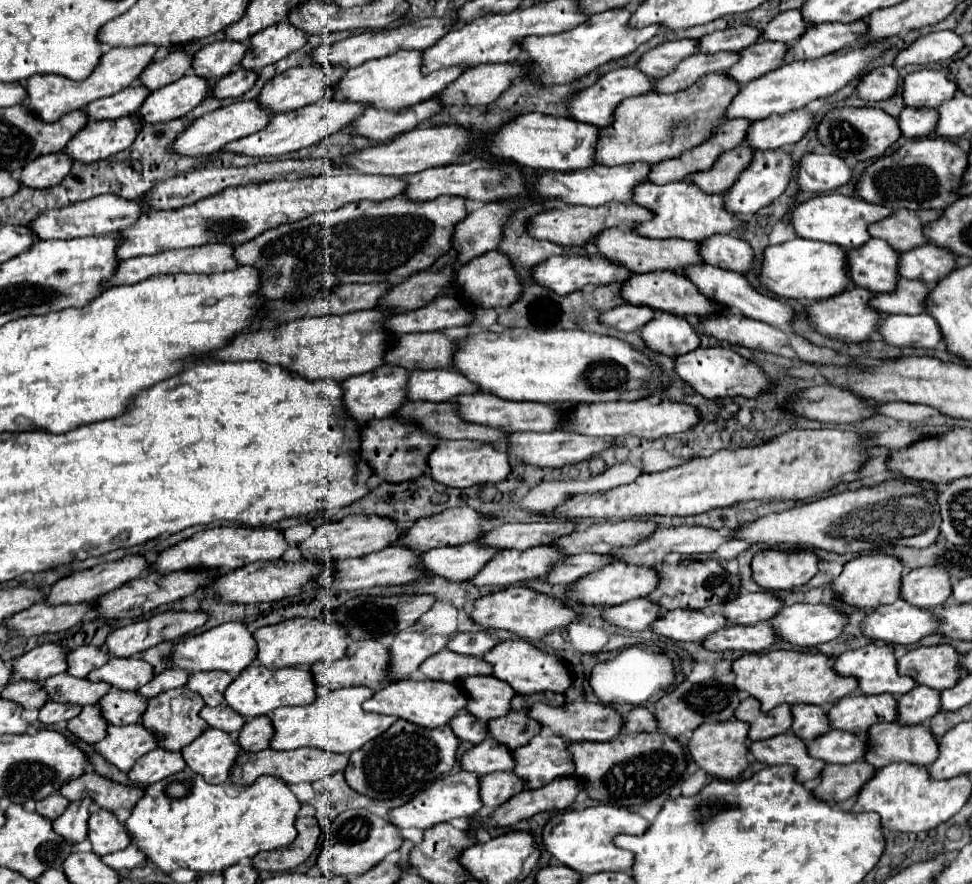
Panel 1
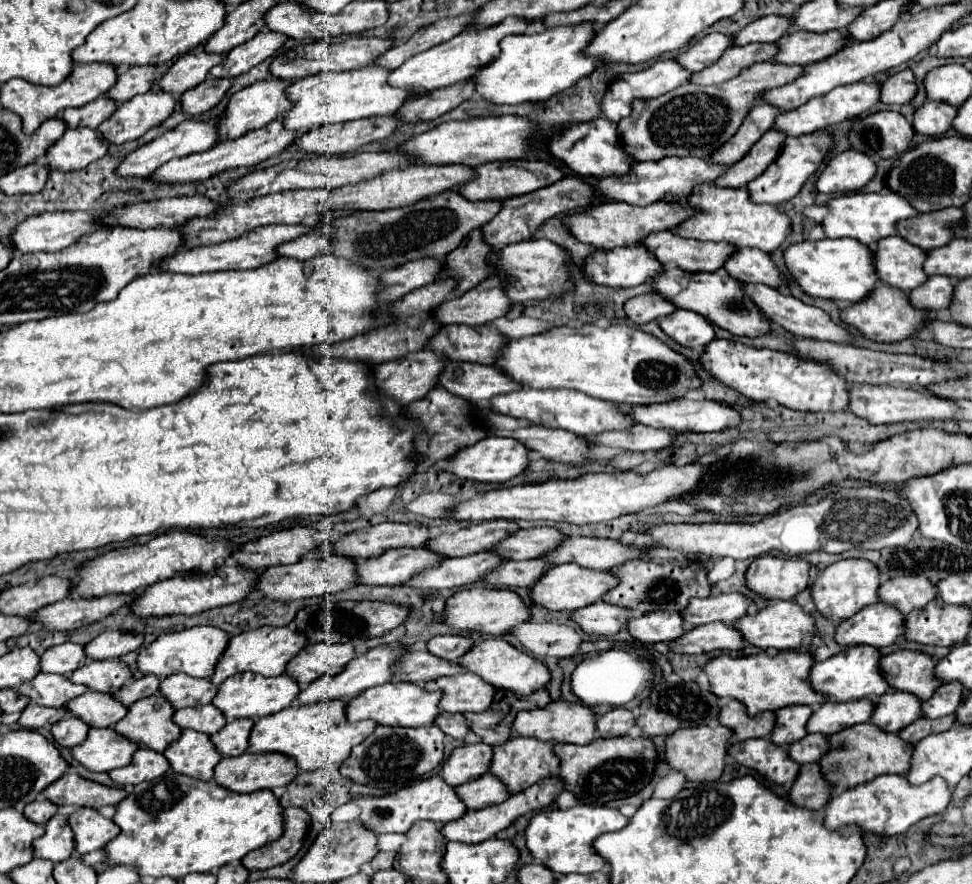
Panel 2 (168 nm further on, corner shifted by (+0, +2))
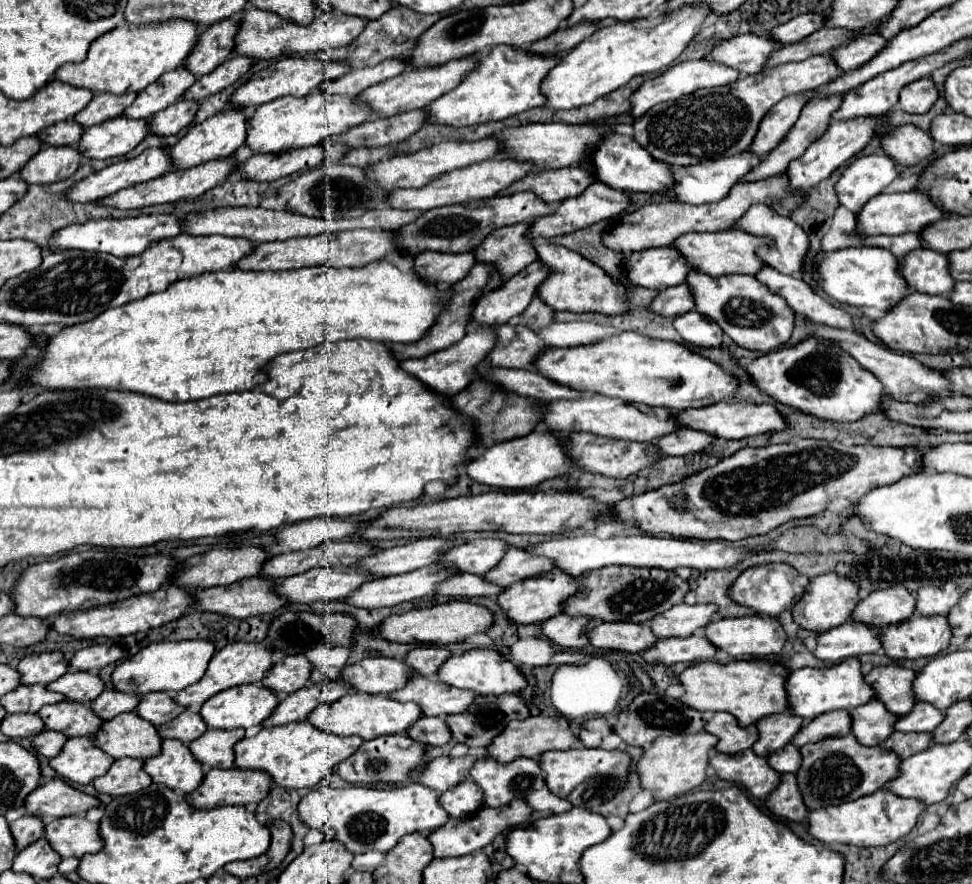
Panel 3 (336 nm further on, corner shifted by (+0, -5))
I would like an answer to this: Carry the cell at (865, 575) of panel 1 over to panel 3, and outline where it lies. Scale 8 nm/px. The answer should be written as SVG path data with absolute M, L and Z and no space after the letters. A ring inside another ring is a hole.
M826 573L826 575L818 575L818 577L810 579L810 583L802 595L802 601L798 601L794 605L792 615L794 615L794 621L802 629L824 633L824 631L830 631L832 627L838 627L838 625L850 621L858 601L860 601L858 585L854 581L850 581L848 577L840 577L836 573Z

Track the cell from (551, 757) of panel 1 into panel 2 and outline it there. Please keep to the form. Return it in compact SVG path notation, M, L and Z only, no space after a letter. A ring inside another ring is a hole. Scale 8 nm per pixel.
M510 738L506 744L498 744L494 746L494 756L490 762L490 774L498 776L502 784L506 784L508 792L520 792L526 790L528 786L548 778L548 776L556 776L558 774L558 758L552 750L552 742L540 742L536 738Z

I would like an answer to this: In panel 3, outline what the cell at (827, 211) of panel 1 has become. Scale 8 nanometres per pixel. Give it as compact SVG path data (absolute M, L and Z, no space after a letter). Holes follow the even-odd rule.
M920 191L908 193L880 193L872 197L856 215L856 235L872 237L872 235L902 235L902 233L920 233L926 225L944 217L944 211L934 207L930 199Z

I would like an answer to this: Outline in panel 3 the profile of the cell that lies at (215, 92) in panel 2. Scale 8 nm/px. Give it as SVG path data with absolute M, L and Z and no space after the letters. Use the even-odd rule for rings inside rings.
M180 99L178 103L158 111L150 119L150 131L156 135L176 135L178 131L182 131L194 123L198 107L200 107L198 101Z

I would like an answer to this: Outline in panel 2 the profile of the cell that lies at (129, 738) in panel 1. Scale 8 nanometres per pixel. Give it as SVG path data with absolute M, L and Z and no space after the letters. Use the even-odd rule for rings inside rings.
M92 728L82 744L70 748L72 758L92 772L110 772L114 768L122 768L126 762L130 762L136 750L138 746L124 736L114 734L114 728Z

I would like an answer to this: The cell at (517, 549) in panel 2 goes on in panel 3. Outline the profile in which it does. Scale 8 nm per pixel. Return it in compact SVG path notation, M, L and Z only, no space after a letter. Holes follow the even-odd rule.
M476 539L452 549L446 557L442 557L442 563L458 565L460 573L484 575L504 559L506 551L508 543L502 539Z

